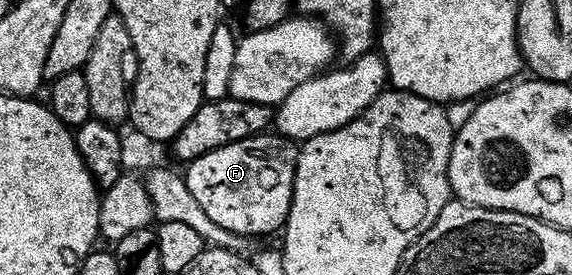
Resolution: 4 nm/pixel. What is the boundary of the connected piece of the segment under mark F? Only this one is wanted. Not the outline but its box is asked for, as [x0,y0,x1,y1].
[185,131,298,239]

